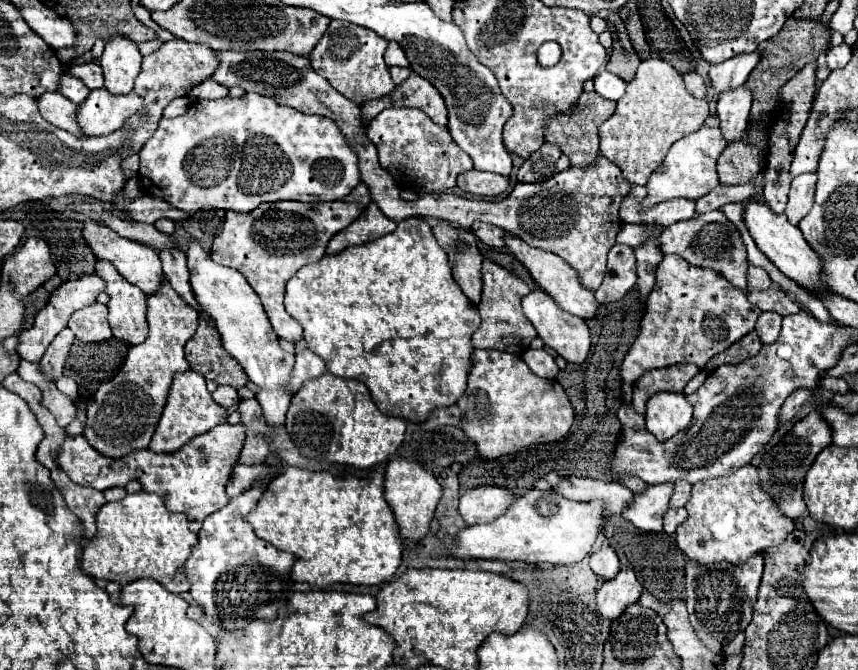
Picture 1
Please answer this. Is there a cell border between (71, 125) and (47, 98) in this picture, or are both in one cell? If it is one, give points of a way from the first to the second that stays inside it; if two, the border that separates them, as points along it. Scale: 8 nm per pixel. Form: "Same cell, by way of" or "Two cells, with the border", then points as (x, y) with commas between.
Same cell, by way of (58, 112)

